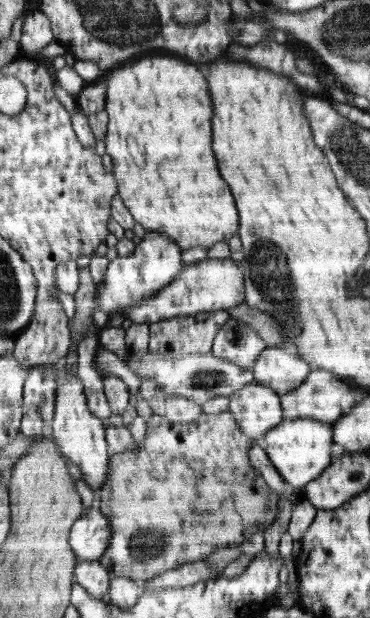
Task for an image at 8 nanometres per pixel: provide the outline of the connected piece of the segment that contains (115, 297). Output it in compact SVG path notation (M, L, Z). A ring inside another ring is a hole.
M146 231L141 242L135 246L130 256L126 258L116 257L110 260L106 266L106 274L102 278L102 284L96 286L96 310L103 310L111 316L118 312L122 313L130 304L136 301L144 301L164 289L166 285L172 284L176 276L183 272L183 248L160 232Z

